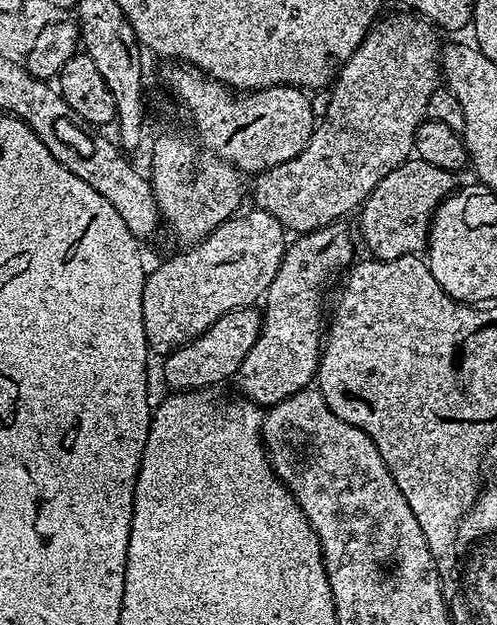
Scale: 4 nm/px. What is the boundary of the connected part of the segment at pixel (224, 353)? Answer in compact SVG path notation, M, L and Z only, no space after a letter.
M254 305L238 308L220 317L203 335L165 356L166 364L162 367L162 375L166 378L167 385L174 391L192 391L214 389L217 383L222 383L225 379L233 380L244 357L248 357L248 349L256 345L263 322L263 312Z

